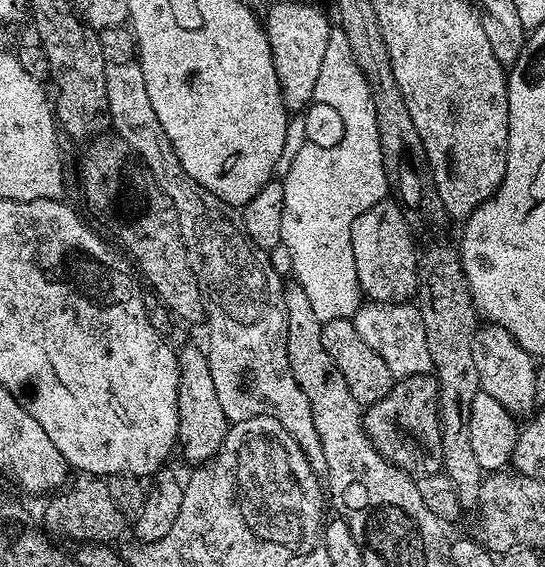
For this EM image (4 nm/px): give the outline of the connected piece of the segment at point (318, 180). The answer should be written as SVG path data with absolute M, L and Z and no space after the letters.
M338 27L332 28L329 35L329 44L325 47L325 60L321 63L321 72L317 78L317 87L313 87L315 101L329 103L340 115L345 123L345 135L337 147L317 147L310 143L295 153L287 174L281 177L285 191L285 211L281 213L282 248L291 248L285 251L286 256L295 253L295 259L289 263L289 269L295 272L294 280L309 295L309 303L313 303L313 311L319 321L329 319L354 318L361 304L357 267L353 263L353 243L351 232L353 223L351 217L357 219L369 207L388 196L387 172L383 166L381 155L381 139L377 129L377 115L373 95L367 86L365 75L361 67L357 67L357 59L353 59L353 47L349 47L349 38L345 31Z

